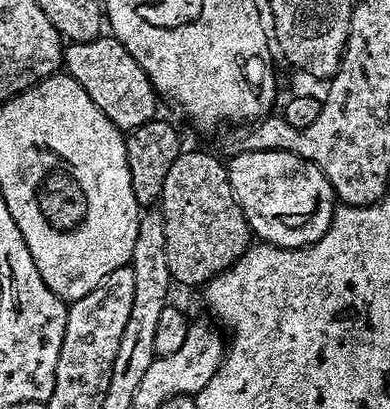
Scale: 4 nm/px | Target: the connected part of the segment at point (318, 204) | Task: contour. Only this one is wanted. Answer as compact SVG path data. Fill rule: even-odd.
M243 150L240 154L230 155L226 167L233 196L256 239L297 250L301 246L312 245L331 229L331 221L337 212L337 199L325 172L321 172L317 164L284 150Z

